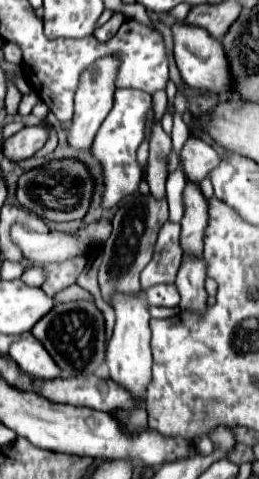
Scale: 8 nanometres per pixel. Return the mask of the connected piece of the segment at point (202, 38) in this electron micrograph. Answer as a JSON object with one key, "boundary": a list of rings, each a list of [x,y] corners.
{"boundary":[[[175,22],[171,26],[171,32],[173,32],[173,54],[175,54],[177,68],[181,72],[181,78],[189,86],[225,94],[225,88],[229,88],[229,70],[227,70],[227,58],[221,48],[221,42],[217,38],[209,36],[209,32],[205,32],[205,28],[197,28],[197,26],[185,24],[185,22]]]}

